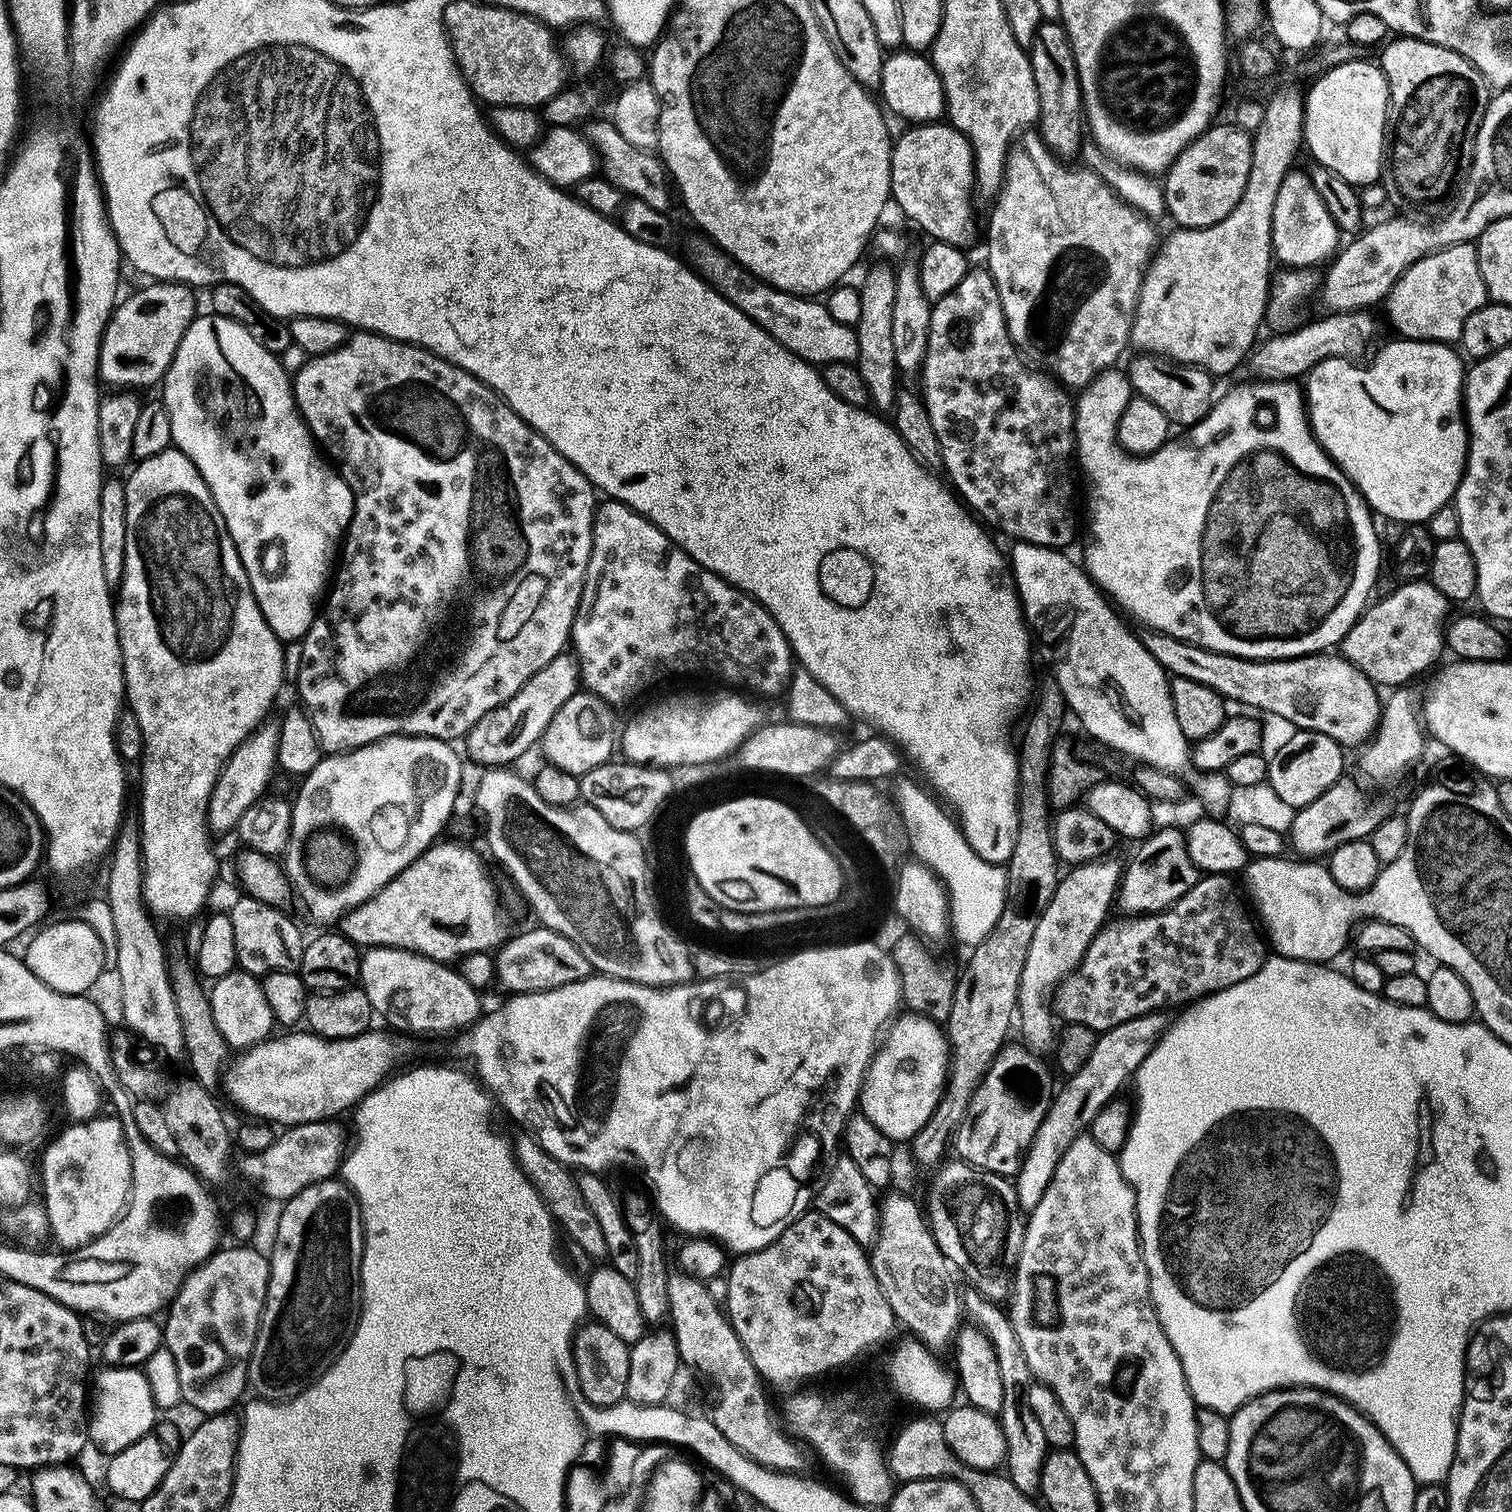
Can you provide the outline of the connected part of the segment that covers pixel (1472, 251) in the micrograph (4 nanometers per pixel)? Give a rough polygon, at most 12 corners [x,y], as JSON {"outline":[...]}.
{"outline":[[1475,243],[1410,265],[1382,308],[1406,340],[1459,341],[1489,303]]}

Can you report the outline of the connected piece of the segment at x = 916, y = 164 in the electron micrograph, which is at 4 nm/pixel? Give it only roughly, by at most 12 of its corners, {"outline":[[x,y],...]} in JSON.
{"outline":[[947,122],[892,146],[892,194],[929,241],[976,232],[976,160]]}

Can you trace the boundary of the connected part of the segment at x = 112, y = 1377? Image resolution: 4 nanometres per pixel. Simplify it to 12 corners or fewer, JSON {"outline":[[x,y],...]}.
{"outline":[[140,1368],[96,1380],[88,1438],[103,1454],[149,1435],[158,1409]]}

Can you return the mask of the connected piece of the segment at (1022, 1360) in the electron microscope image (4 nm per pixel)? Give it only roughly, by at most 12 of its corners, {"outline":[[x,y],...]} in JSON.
{"outline":[[968,1288],[969,1323],[994,1346],[1006,1474],[1040,1491],[1046,1433],[1025,1394],[1032,1375],[1005,1309]]}

